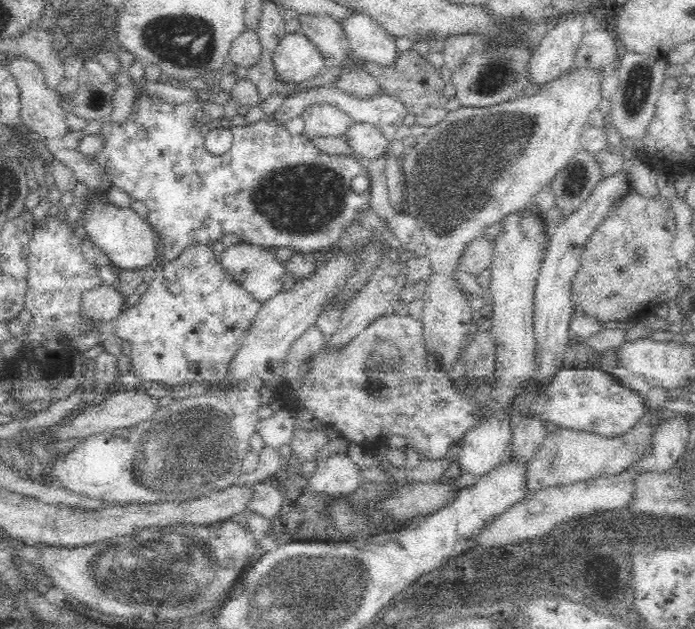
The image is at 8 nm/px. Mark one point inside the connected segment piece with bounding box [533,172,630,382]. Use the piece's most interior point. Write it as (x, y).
(553, 302)

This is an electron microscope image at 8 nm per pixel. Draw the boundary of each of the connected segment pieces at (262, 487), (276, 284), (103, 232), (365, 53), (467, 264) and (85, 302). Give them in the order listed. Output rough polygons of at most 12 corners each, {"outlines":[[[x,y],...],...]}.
{"outlines":[[[275,480],[248,486],[248,508],[272,518],[282,506]],[[239,243],[220,259],[260,303],[283,289],[286,265],[273,248]],[[95,197],[80,230],[122,271],[156,264],[157,232]],[[348,9],[339,21],[351,57],[388,66],[397,47],[370,15]],[[494,239],[473,240],[458,263],[477,275],[491,269]],[[101,282],[80,294],[89,321],[110,320],[124,308],[116,286]]]}

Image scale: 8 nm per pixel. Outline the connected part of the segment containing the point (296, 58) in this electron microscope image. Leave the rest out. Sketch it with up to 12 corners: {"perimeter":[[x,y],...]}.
{"perimeter":[[300,32],[285,34],[272,54],[287,86],[312,81],[327,64]]}

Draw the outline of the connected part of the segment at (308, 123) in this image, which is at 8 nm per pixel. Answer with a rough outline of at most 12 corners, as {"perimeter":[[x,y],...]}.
{"perimeter":[[316,105],[300,115],[303,134],[347,134],[353,120],[340,109]]}

